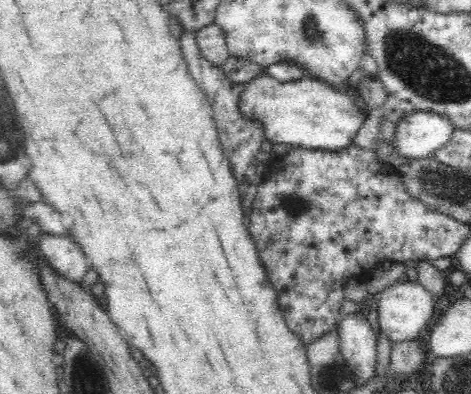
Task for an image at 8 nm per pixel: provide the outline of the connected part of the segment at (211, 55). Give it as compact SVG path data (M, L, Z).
M215 22L195 31L195 39L200 54L214 66L221 67L229 56L224 31Z

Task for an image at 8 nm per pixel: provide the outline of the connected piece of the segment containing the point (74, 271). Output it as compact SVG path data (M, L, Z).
M40 236L39 251L56 275L76 284L83 282L90 270L89 261L71 237Z

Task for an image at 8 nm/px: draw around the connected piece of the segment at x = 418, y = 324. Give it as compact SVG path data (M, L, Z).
M417 281L394 282L392 286L388 286L386 290L382 290L379 293L376 310L380 331L392 343L414 341L418 337L418 333L427 326L433 313L434 304L435 301L432 295Z

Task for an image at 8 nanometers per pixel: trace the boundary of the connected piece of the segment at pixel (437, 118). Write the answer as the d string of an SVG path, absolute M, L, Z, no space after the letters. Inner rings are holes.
M413 112L395 122L392 146L404 158L424 158L446 144L454 129L441 114Z

